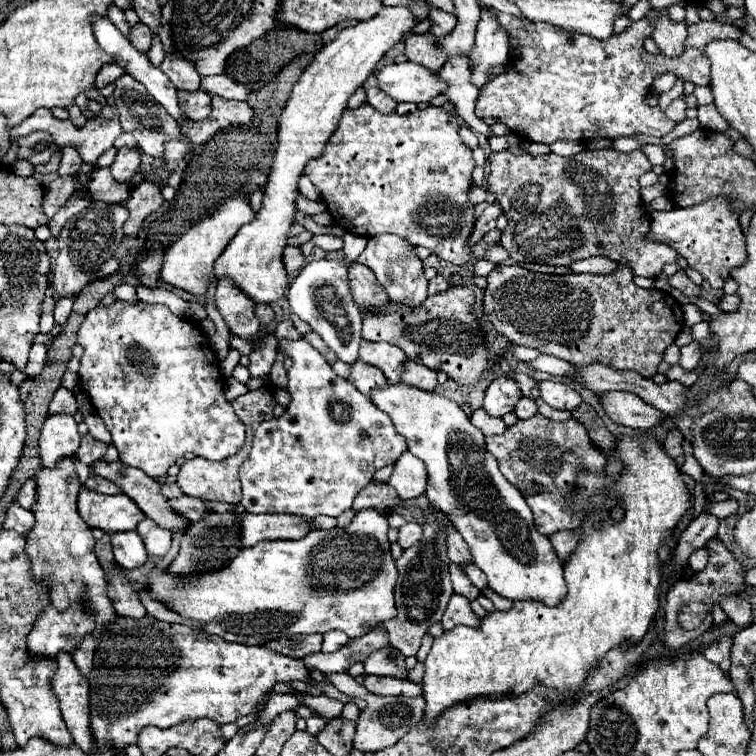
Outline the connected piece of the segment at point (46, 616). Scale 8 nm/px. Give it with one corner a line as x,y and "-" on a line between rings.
48,604
28,634
28,648
32,654
54,658
60,650
72,652
92,630
94,620
86,612
76,612
76,608
70,608
70,612
54,612
54,606

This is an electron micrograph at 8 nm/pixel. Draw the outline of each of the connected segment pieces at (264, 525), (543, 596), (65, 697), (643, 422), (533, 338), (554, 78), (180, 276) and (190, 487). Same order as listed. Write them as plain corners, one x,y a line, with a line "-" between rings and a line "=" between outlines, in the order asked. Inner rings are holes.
250,514
242,516
242,546
254,546
260,540
300,540
314,530
314,522
304,516
286,514
=
384,384
374,388
370,392
370,400
376,408
386,412
394,424
394,428
406,438
408,450
420,458
428,468
428,488
426,496
438,510
446,512
470,546
470,552
474,556
474,564
488,576
490,588
508,598
508,600
536,600
546,606
558,606
560,600
564,600
568,588
564,580
564,568
560,558
556,556
548,536
540,534
534,526
532,510
528,508
526,500
514,488
498,470
496,458
486,450
484,434
472,426
468,416
462,412
462,408
436,392
426,392
422,388
414,388
410,384
=
56,656
58,668
52,676
52,692
60,702
62,718
74,742
84,752
94,752
96,742
90,736
90,708
88,708
88,680
78,672
72,656
=
606,392
602,398
606,414
616,422
636,430
652,430
664,422
666,414
646,404
640,396
630,392
=
618,264
616,272
612,274
538,274
530,272
522,266
498,266
488,276
488,286
484,290
484,314
488,316
490,324
512,340
518,346
536,348
544,354
552,354
566,362
588,366
588,364
604,364
614,370
634,370
640,372
644,378
652,378
656,374
658,364
662,362
664,350
674,342
678,332
684,326
682,306
672,300
662,290
644,290
634,284
634,272
=
496,12
496,16
508,34
518,40
520,60
508,62
506,72
483,87
477,98
476,114
480,118
498,118
520,138
540,144
552,144
562,138
586,142
598,136
616,140
636,134
662,138
676,122
660,108
646,104
648,88
652,88
654,78
672,72
696,86
709,85
710,60
706,60
704,54
706,44
712,40
740,40
742,36
732,24
700,20
688,28
682,56
668,58
664,54
648,54
642,48
642,40
654,32
648,16
608,40
596,40
580,32
562,30
554,24
530,22
502,12
=
236,196
232,200
226,200
212,216
190,228
178,242
174,242
166,252
160,268
160,280
182,288
194,296
204,296
208,290
208,284
216,278
214,276
214,262
224,252
228,242
236,236
240,226
254,220
254,210
250,208
250,202
246,196
=
246,430
246,444
240,454
230,456
222,462
208,462
206,458
192,458
184,462
178,472
178,486
186,496
194,496
208,502
228,502
238,504
242,496
238,466
246,458
250,442
254,438
254,430

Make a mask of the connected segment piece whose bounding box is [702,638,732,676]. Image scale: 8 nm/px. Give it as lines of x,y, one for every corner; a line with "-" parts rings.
720,638
720,640
714,640
712,644
708,644
702,654
706,656
706,660
718,664
720,670
728,676
728,672
730,672
730,648
732,648
732,640

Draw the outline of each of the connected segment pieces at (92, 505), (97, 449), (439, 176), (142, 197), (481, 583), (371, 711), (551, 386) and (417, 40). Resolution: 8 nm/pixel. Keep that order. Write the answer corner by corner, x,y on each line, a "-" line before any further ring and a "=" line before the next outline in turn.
86,488
78,494
78,512
90,528
100,528
110,534
134,530
144,518
144,512
126,494
106,496
=
84,434
82,436
82,444
80,444
78,452
74,454
74,458
84,462
86,466
90,466
90,464
98,462
104,456
104,452
106,452
106,444
104,442
98,442
90,434
=
364,102
358,108
346,108
342,112
340,124
330,136
324,154
312,160
306,168
306,176
320,190
322,200
328,204
328,212
334,216
334,224
346,232
358,236
376,234
398,234
412,242
414,246
424,246
438,258
464,266
472,260
472,246
468,244
470,232
474,228
474,206
468,200
468,190
472,186
472,170
476,162
472,150
460,140
460,126
452,112
438,106
426,106
414,114
400,116
380,114
372,104
=
142,182
138,186
132,186
130,188
130,196
128,200
122,202
124,208
128,208
130,216
122,228
124,236
132,236
136,234
136,230
140,228
142,220
156,212
160,206
162,206
162,194
160,194
160,188
156,184
150,184
150,182
=
466,566
466,568
462,568
464,572
466,572
466,576
474,582
474,586
480,590
480,592
484,592
486,588
488,588
488,584
486,584
486,576
476,568
476,566
=
366,692
364,700
368,702
366,710
360,712
358,724
356,724
356,736
354,736
354,748
362,752
378,752
388,746
394,746
410,728
420,724
424,716
424,700
422,696
408,698
408,696
376,696
=
540,382
540,398
556,410
574,410
582,404
582,396
564,382
=
410,34
406,38
406,58
434,72
438,72
438,68
442,68
442,64
446,62
446,56
442,56
442,52
434,48
434,36
428,34

